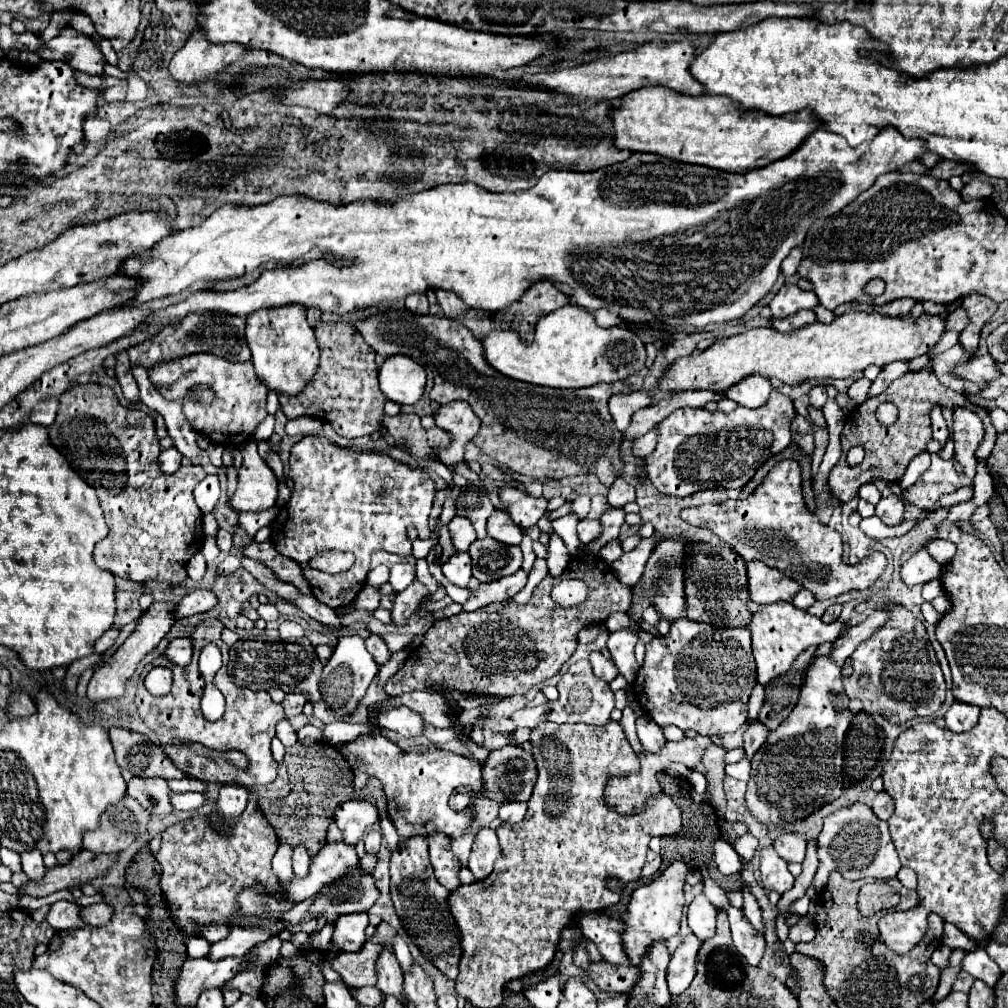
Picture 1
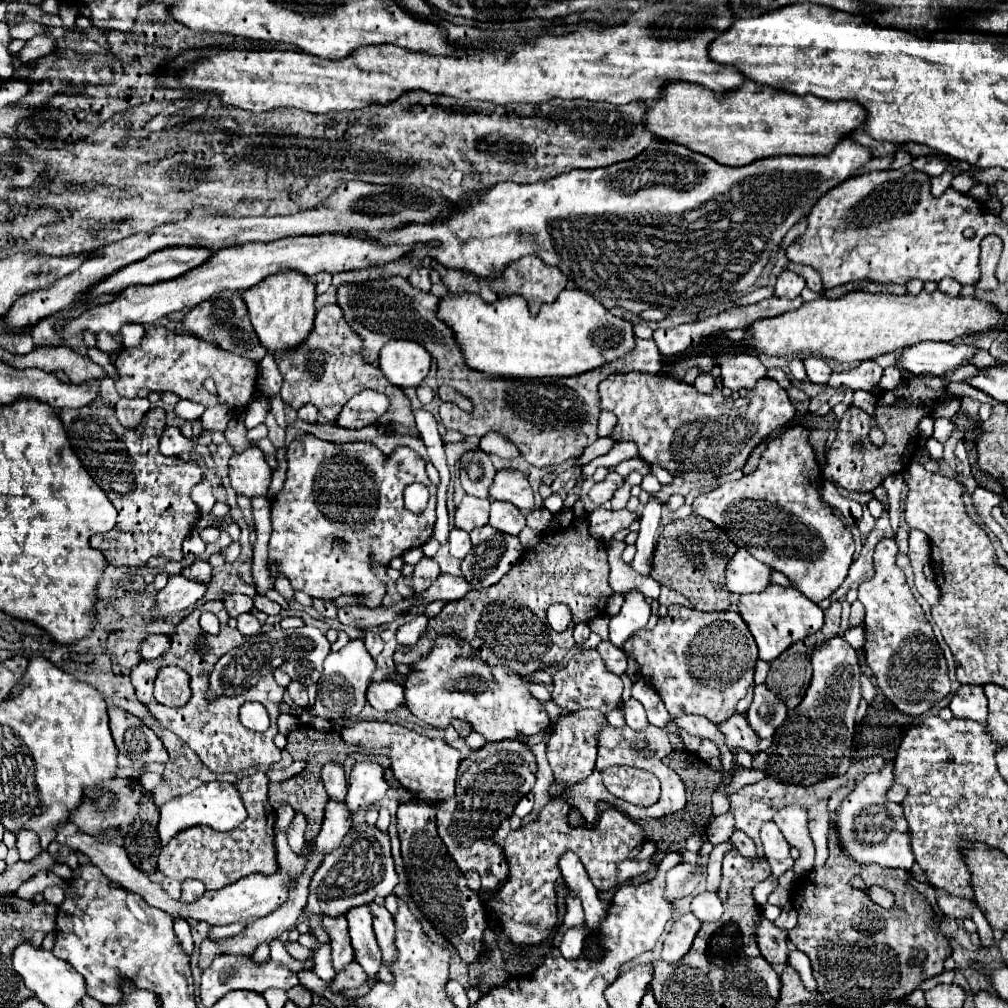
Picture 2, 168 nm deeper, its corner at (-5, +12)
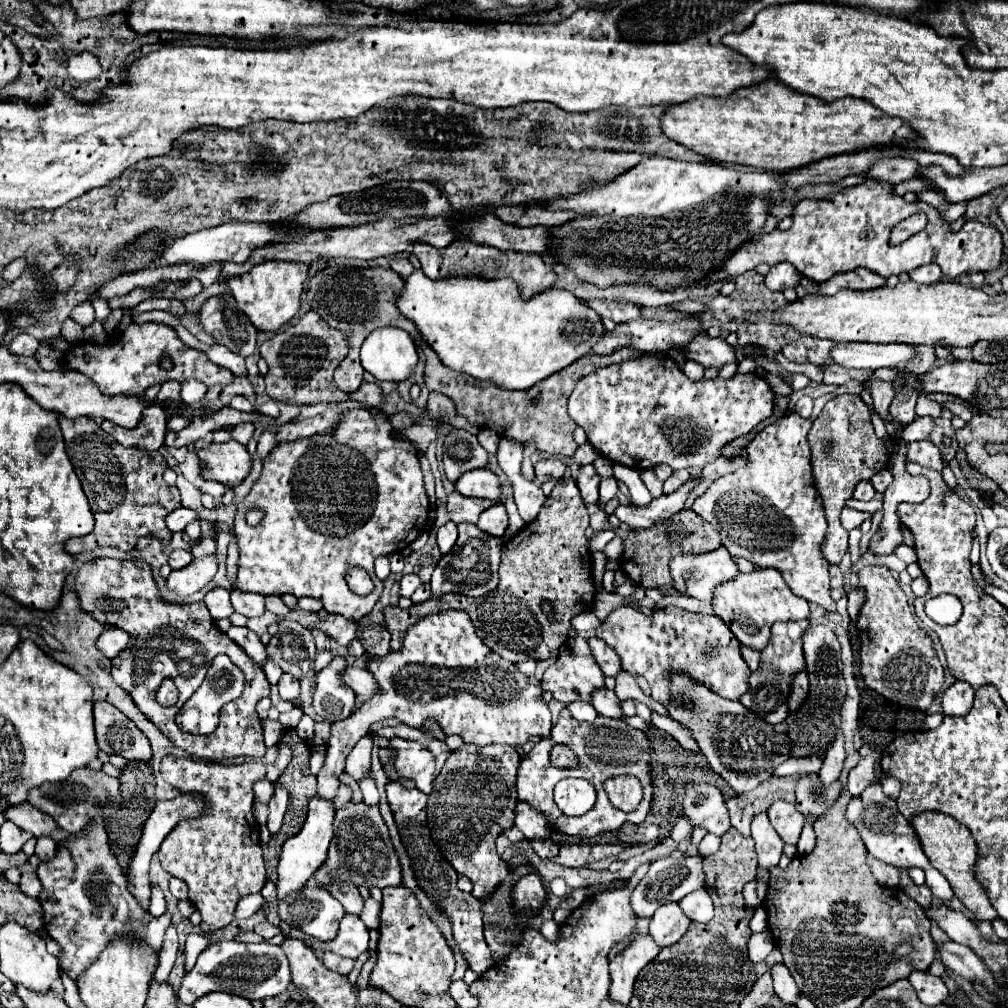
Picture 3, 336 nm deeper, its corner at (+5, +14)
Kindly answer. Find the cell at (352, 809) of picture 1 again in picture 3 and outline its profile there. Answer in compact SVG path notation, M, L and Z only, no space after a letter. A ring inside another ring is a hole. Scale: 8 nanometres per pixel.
M366 734L356 742L356 746L350 750L346 758L346 772L354 780L360 780L370 770L370 754L372 754L372 738Z

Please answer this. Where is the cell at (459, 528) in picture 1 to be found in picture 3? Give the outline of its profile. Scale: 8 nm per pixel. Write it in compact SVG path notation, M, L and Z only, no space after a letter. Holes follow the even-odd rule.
M452 492L448 496L448 514L454 524L460 524L460 522L476 524L478 516L494 504L498 504L498 502L484 500L484 498L468 498L468 496L460 496L458 492Z

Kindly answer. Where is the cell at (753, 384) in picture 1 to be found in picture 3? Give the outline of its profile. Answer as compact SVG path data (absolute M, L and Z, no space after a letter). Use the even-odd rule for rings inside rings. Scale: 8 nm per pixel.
M706 334L696 336L688 348L678 348L688 360L700 362L704 368L722 368L726 362L736 362L734 348L724 338L708 338Z

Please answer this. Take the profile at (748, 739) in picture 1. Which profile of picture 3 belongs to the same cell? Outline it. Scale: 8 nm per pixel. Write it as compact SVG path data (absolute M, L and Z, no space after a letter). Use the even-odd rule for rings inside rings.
M788 620L788 622L776 622L772 626L772 638L768 646L762 650L760 666L750 676L750 690L740 698L740 702L748 710L752 710L770 724L780 724L788 718L788 692L792 692L792 676L796 676L796 672L806 670L802 636L808 624L810 624L808 620L796 620L796 622Z

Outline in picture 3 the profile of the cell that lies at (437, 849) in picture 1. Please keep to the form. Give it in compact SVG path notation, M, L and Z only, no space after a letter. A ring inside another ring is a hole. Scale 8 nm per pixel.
M466 744L450 754L428 796L426 812L434 844L456 872L470 878L474 884L472 896L476 898L500 886L508 876L508 868L496 854L494 842L514 826L518 766L520 756L512 746L492 744L478 748Z

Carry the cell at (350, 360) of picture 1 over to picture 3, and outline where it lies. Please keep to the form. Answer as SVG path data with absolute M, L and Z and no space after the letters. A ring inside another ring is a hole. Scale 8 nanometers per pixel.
M308 312L302 316L294 326L278 332L270 340L260 346L260 356L268 364L266 392L280 402L298 404L298 406L312 406L320 402L344 402L344 400L358 400L366 408L382 404L382 390L376 384L364 384L360 390L346 394L334 384L334 370L338 364L348 356L348 338L330 328L316 312Z

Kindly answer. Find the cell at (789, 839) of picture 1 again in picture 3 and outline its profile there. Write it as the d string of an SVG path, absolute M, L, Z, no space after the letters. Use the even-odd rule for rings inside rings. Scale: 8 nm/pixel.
M778 800L768 810L770 822L774 830L780 834L780 838L786 844L796 844L800 838L800 832L804 828L804 816L794 808L794 804L788 804L784 800Z

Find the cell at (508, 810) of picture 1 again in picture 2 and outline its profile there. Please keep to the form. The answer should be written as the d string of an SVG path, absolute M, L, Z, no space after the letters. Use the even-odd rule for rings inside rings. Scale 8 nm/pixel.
M530 792L530 794L526 794L526 798L522 798L522 800L518 802L518 806L514 808L514 814L520 816L520 818L524 818L524 816L532 810L532 804L534 804L534 794Z

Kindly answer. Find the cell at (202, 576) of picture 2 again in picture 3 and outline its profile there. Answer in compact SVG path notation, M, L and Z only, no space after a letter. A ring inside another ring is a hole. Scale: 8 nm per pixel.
M174 550L172 554L170 554L170 560L168 560L168 564L174 568L174 570L180 570L180 568L184 568L186 564L190 564L192 562L192 554L188 552L188 550Z

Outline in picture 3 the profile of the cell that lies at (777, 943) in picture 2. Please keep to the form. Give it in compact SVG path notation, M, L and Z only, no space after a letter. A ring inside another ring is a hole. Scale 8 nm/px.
M778 964L772 968L772 978L774 978L774 992L776 996L784 1002L784 1004L792 1004L796 1006L796 1000L800 996L800 990L794 982L794 978L790 976L788 968L784 964Z

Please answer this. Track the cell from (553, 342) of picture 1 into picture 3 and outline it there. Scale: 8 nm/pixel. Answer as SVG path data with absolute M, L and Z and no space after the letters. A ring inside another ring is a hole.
M414 270L404 278L404 290L396 298L396 308L416 324L420 338L440 356L444 366L512 390L532 388L532 384L590 354L592 346L604 334L600 316L572 292L548 288L530 300L522 300L512 278L484 280L480 276L446 276L444 280L430 280L422 270Z

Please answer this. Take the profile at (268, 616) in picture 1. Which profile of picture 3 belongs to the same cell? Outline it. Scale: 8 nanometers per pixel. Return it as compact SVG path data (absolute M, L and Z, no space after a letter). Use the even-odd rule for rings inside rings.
M232 590L232 606L234 612L246 616L246 618L254 618L254 616L262 616L264 614L264 596L256 596L256 594L248 594L248 592L240 592L240 590Z

